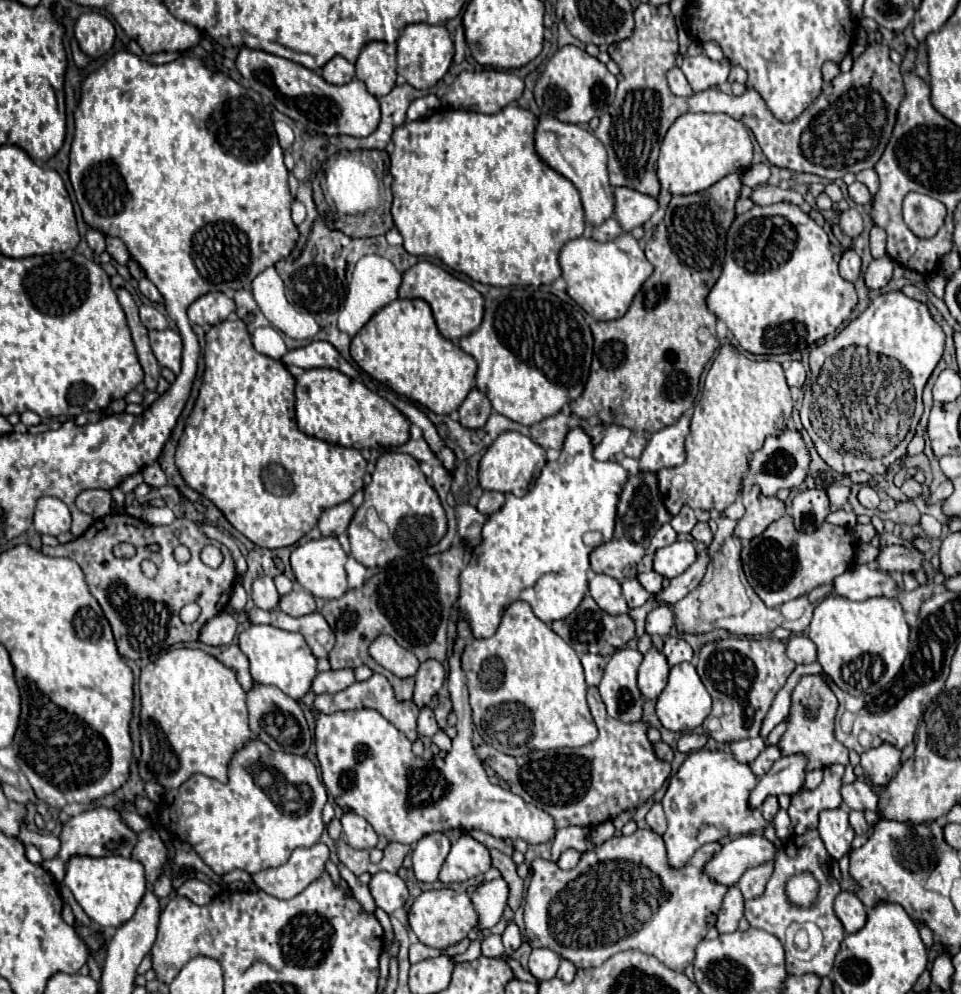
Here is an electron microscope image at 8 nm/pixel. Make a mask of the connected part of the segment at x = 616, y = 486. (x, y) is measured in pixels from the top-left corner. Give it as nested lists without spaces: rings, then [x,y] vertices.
[[[576,427],[566,435],[564,447],[560,451],[560,459],[546,463],[534,487],[524,497],[516,497],[512,493],[506,495],[504,507],[490,515],[490,519],[482,529],[480,545],[472,547],[470,563],[460,573],[458,613],[460,619],[468,623],[474,639],[492,637],[502,621],[504,611],[514,601],[530,603],[534,615],[546,625],[568,617],[580,605],[580,601],[588,591],[586,573],[590,569],[588,555],[592,551],[582,543],[582,535],[586,531],[602,531],[604,541],[612,539],[616,503],[626,477],[628,471],[622,469],[620,463],[596,461],[592,457],[590,437],[580,427]]]

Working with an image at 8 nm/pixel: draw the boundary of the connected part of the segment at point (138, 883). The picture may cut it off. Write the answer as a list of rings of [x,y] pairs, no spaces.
[[[120,855],[100,857],[100,859],[72,857],[66,867],[64,885],[70,887],[78,905],[102,929],[108,929],[108,927],[116,929],[116,927],[124,925],[126,921],[130,921],[146,891],[144,867],[138,861],[120,857]]]

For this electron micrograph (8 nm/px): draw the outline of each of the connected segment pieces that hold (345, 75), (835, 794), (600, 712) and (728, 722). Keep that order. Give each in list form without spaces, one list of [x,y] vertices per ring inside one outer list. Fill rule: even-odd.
[[[334,57],[322,67],[322,77],[332,85],[344,85],[350,83],[356,75],[356,69],[352,63],[348,63],[344,57]]]
[[[830,765],[824,771],[824,781],[814,791],[802,791],[800,795],[792,797],[788,815],[792,819],[792,831],[796,835],[806,833],[808,829],[816,829],[822,811],[840,807],[842,775],[844,775],[844,765]]]
[[[596,687],[588,689],[588,707],[592,717],[600,719],[598,739],[578,749],[560,749],[560,757],[556,751],[532,751],[524,757],[510,757],[492,749],[488,743],[476,747],[478,759],[490,765],[490,769],[508,783],[512,793],[556,817],[558,829],[568,825],[592,827],[614,819],[620,811],[640,807],[670,775],[670,763],[658,759],[648,741],[650,725],[646,721],[638,721],[636,725],[612,721]]]
[[[726,637],[706,643],[700,649],[696,671],[712,695],[711,713],[716,714],[710,714],[704,720],[702,727],[705,733],[722,743],[758,737],[764,715],[768,713],[776,693],[786,685],[786,679],[790,677],[794,667],[796,667],[794,661],[788,659],[784,653],[784,643],[778,639]],[[736,695],[738,699],[744,699],[744,707],[736,699]],[[744,717],[746,717],[746,729],[744,729]],[[719,719],[722,729],[715,731],[719,726]]]

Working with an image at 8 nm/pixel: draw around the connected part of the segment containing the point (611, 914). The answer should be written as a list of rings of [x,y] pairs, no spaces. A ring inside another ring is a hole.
[[[638,829],[628,837],[612,837],[604,845],[590,849],[572,871],[562,871],[552,861],[534,859],[534,873],[524,905],[526,939],[532,949],[552,949],[562,959],[568,959],[582,969],[598,967],[618,951],[640,949],[642,953],[658,957],[670,969],[684,971],[694,961],[696,945],[708,933],[708,915],[718,915],[722,897],[728,889],[708,881],[702,871],[704,861],[708,861],[716,849],[720,849],[718,843],[708,843],[700,847],[682,869],[674,869],[668,865],[662,837],[650,829]]]

